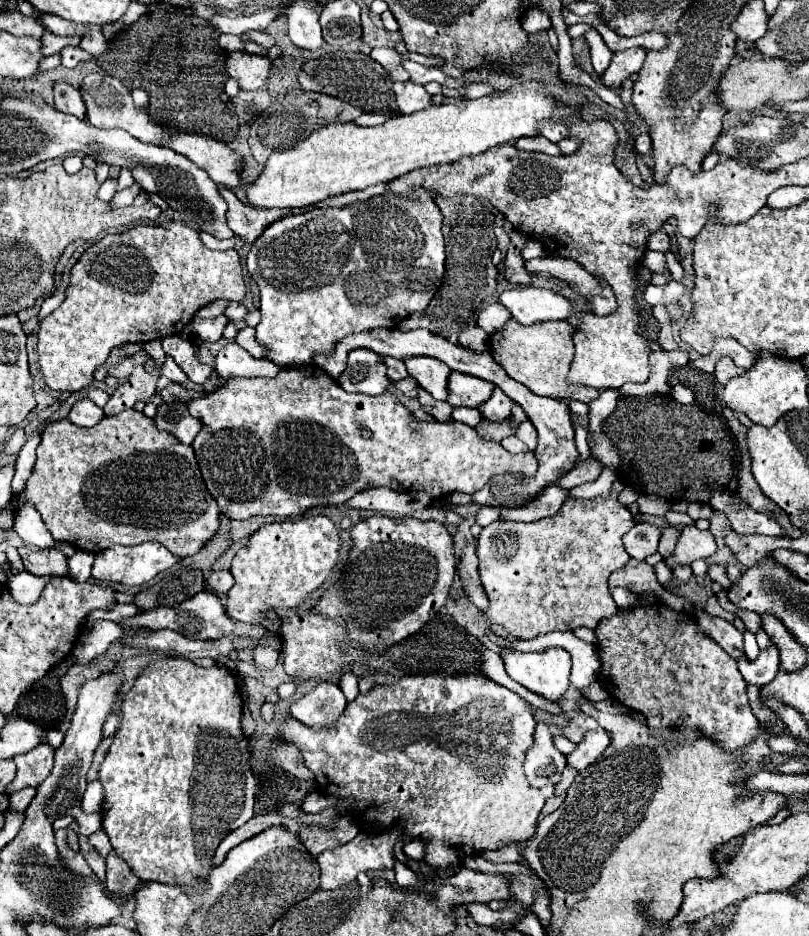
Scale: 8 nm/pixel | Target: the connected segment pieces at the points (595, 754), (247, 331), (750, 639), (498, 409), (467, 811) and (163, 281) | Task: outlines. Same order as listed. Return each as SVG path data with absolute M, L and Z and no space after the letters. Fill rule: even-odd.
M605 728L589 730L589 732L585 732L583 740L577 744L577 752L567 756L567 764L575 766L577 770L583 770L591 762L595 762L609 744L611 744L611 734Z
M247 326L247 328L239 330L239 334L237 334L237 344L241 344L251 356L257 356L257 358L267 356L263 344L259 344L259 342L255 340L255 328L249 328L249 326Z
M743 630L743 640L745 640L745 654L747 654L749 658L757 658L759 646L757 646L755 634L753 634L751 630Z
M495 388L491 398L485 404L481 404L477 410L481 412L483 418L491 422L503 422L505 418L511 416L511 406L513 406L513 400L505 392L501 392L501 388Z
M429 674L429 676L403 676L399 682L391 684L391 686L377 686L371 688L365 694L359 694L353 702L347 704L345 712L339 716L339 720L327 728L309 728L305 724L301 724L299 720L295 720L289 712L283 714L283 724L277 726L277 732L287 738L291 744L295 744L303 758L305 758L305 766L315 774L317 786L323 794L335 794L341 798L353 798L355 806L351 810L351 816L357 820L361 832L347 844L337 846L333 850L325 850L317 856L317 862L321 864L321 888L323 890L333 890L333 888L345 888L345 886L357 886L357 874L365 872L365 870L379 870L379 868L393 868L395 856L393 856L393 846L397 842L399 836L399 822L405 822L405 842L411 842L413 838L421 838L427 842L427 854L425 854L425 862L431 866L445 866L445 876L449 874L447 868L449 864L453 864L455 860L461 860L461 856L469 856L469 854L481 854L483 850L497 850L503 842L511 842L511 840L529 840L529 836L535 834L537 822L539 822L539 814L541 808L545 804L545 800L553 794L553 788L547 786L543 790L535 790L527 784L527 778L523 774L523 760L525 760L525 752L527 748L533 744L533 732L535 732L535 718L531 714L531 710L527 708L527 702L517 696L515 692L507 690L505 686L499 686L497 682L485 678L485 676L439 676L439 674Z
M147 224L135 226L127 232L107 234L103 240L85 250L79 262L73 266L67 300L39 322L37 352L45 382L51 390L83 390L93 382L93 372L103 366L109 352L117 344L149 342L155 334L161 338L179 334L185 324L189 324L191 318L197 314L197 310L207 306L209 302L215 302L219 298L241 302L243 296L245 280L237 250L207 250L207 246L199 238L199 232L185 224Z

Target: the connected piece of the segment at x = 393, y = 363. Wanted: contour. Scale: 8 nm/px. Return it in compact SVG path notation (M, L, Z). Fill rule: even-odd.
M383 356L383 362L385 362L385 366L387 366L387 376L389 376L389 380L393 380L395 382L395 376L407 376L407 368L405 368L405 364L401 362L401 360L397 360L397 358L391 358L391 356Z

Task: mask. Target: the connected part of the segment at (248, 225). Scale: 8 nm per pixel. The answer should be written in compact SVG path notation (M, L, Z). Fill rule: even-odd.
M219 186L219 194L225 198L229 210L227 210L227 224L229 228L243 240L247 242L253 242L259 238L259 234L263 234L263 230L283 218L286 214L289 214L291 209L286 208L273 208L273 209L257 209L253 206L247 206L243 204L235 194L233 190L229 190L227 186Z

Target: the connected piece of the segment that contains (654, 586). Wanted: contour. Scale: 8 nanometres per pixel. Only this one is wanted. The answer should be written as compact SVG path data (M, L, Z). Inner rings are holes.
M629 560L629 564L621 568L621 572L613 572L609 576L609 590L617 586L629 588L631 592L647 592L647 590L653 590L657 594L663 592L663 586L657 582L655 568L639 560Z

